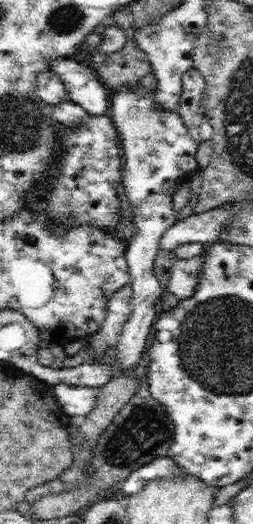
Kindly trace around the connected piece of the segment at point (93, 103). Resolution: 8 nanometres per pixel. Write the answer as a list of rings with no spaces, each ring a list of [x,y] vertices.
[[[55,59],[50,64],[65,85],[69,99],[90,115],[105,115],[110,108],[111,89],[106,87],[93,66],[73,59]]]

